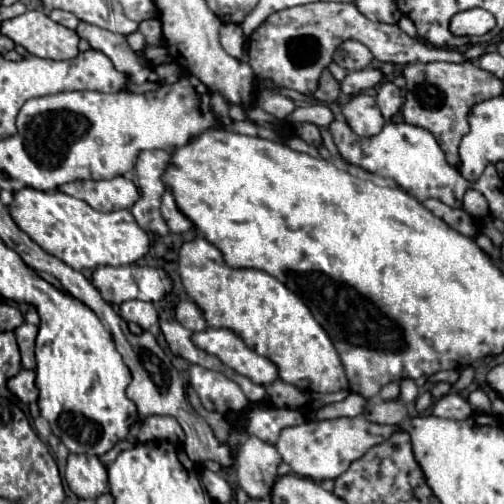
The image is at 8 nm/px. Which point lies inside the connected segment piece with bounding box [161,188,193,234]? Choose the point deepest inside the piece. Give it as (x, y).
(177, 221)

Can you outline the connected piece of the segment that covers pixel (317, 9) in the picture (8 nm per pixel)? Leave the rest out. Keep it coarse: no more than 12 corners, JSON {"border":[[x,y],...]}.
{"border":[[355,4],[271,14],[249,38],[257,78],[311,94],[333,52],[379,62],[467,62]]}

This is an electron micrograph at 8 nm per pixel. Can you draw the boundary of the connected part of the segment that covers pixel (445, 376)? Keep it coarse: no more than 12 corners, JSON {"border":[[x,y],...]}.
{"border":[[447,370],[431,375],[428,382],[454,384],[458,370]]}

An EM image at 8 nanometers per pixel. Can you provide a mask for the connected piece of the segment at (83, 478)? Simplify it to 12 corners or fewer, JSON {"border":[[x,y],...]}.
{"border":[[69,454],[65,480],[79,498],[107,492],[97,456]]}

